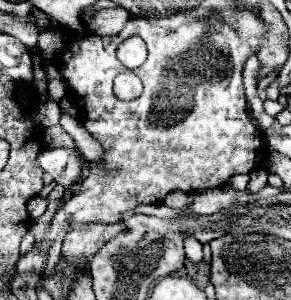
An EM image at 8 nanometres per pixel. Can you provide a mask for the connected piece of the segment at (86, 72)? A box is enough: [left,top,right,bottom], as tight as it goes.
[16,18,268,274]

